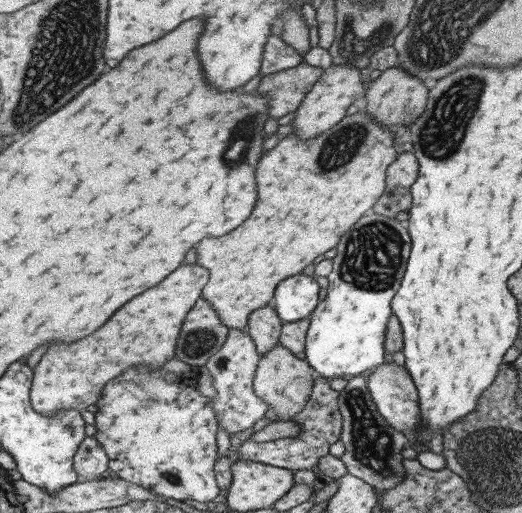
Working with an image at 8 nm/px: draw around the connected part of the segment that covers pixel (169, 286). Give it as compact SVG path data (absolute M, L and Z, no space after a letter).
M198 264L180 266L158 286L124 304L108 320L108 324L90 336L80 338L72 344L50 346L50 350L42 356L33 371L31 406L47 417L58 411L75 410L82 413L100 398L104 384L122 374L126 368L142 364L158 368L170 358L174 359L182 322L200 298L206 282L206 268Z

